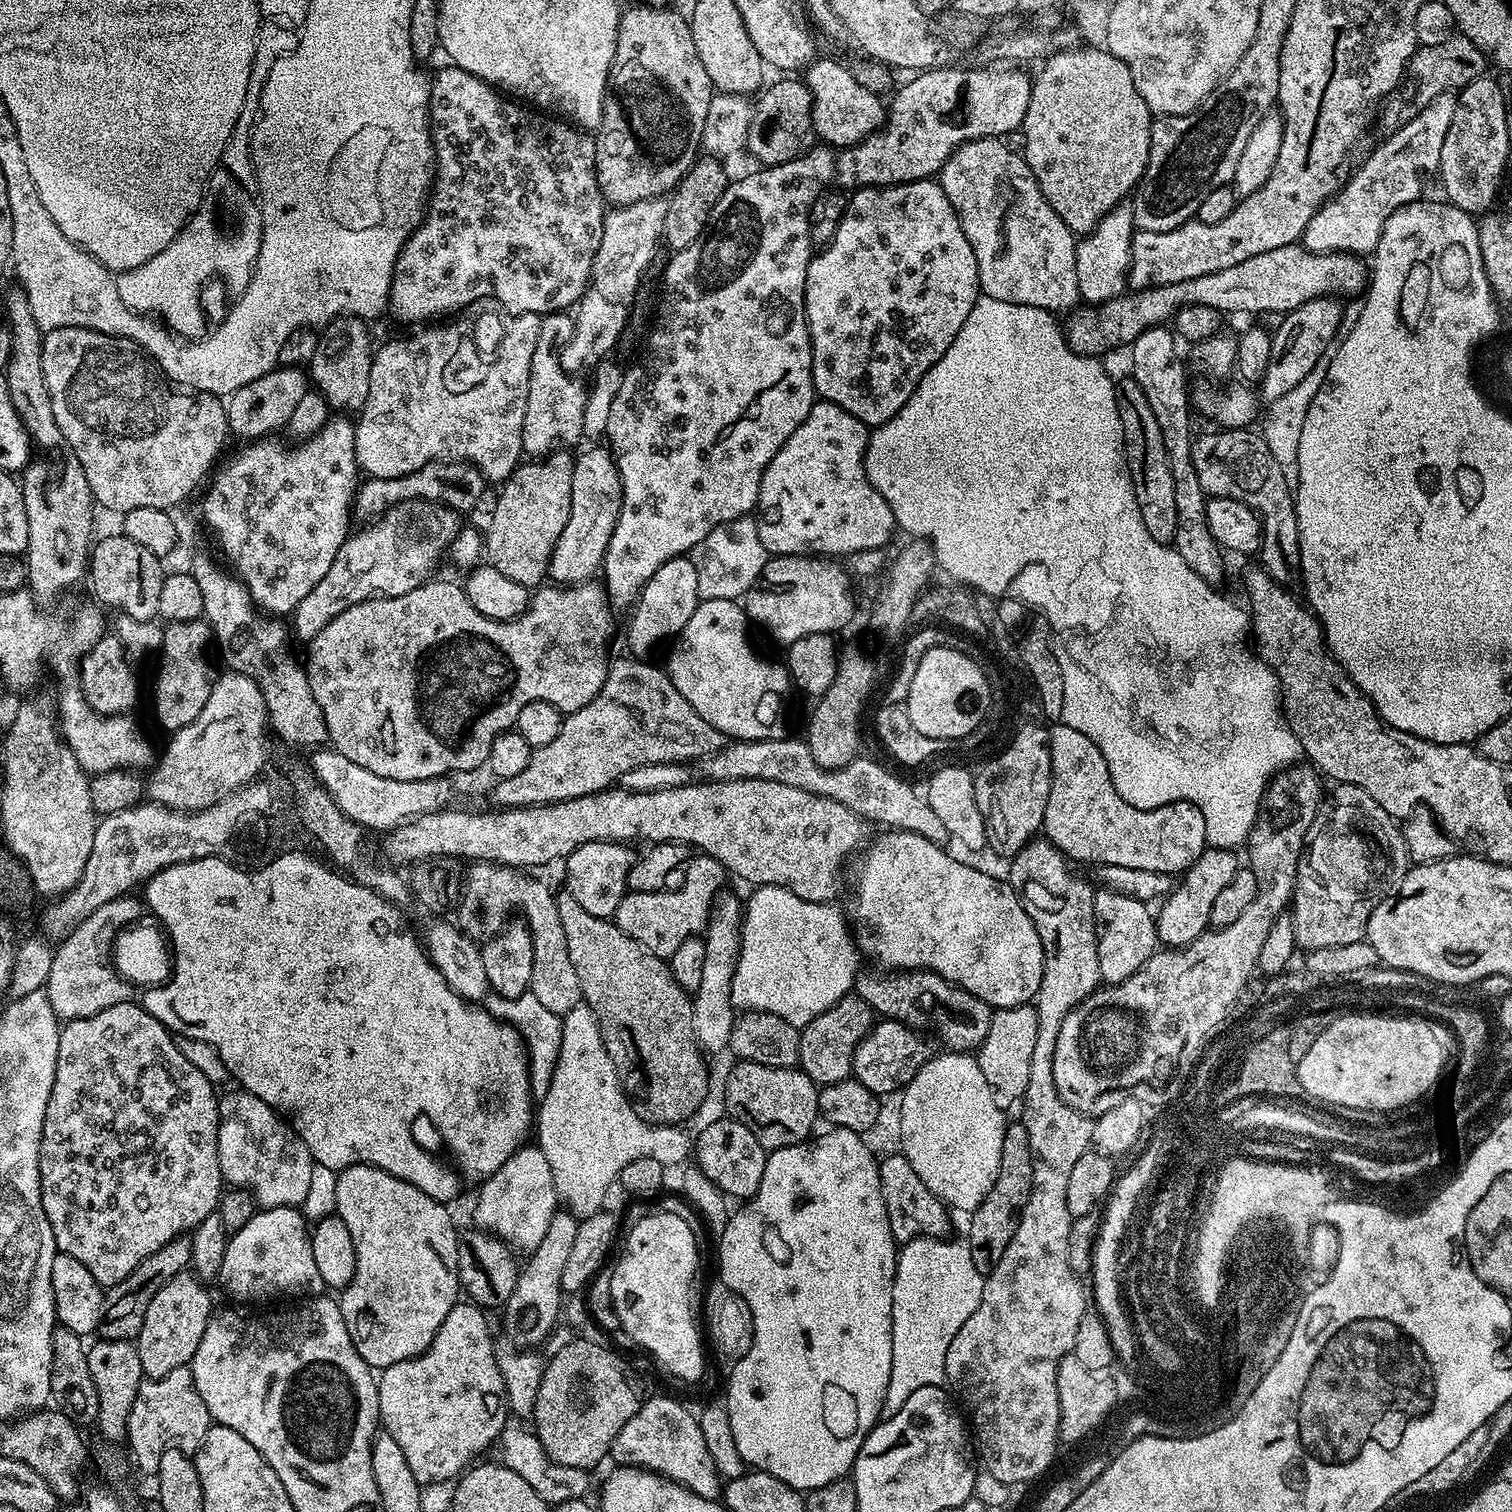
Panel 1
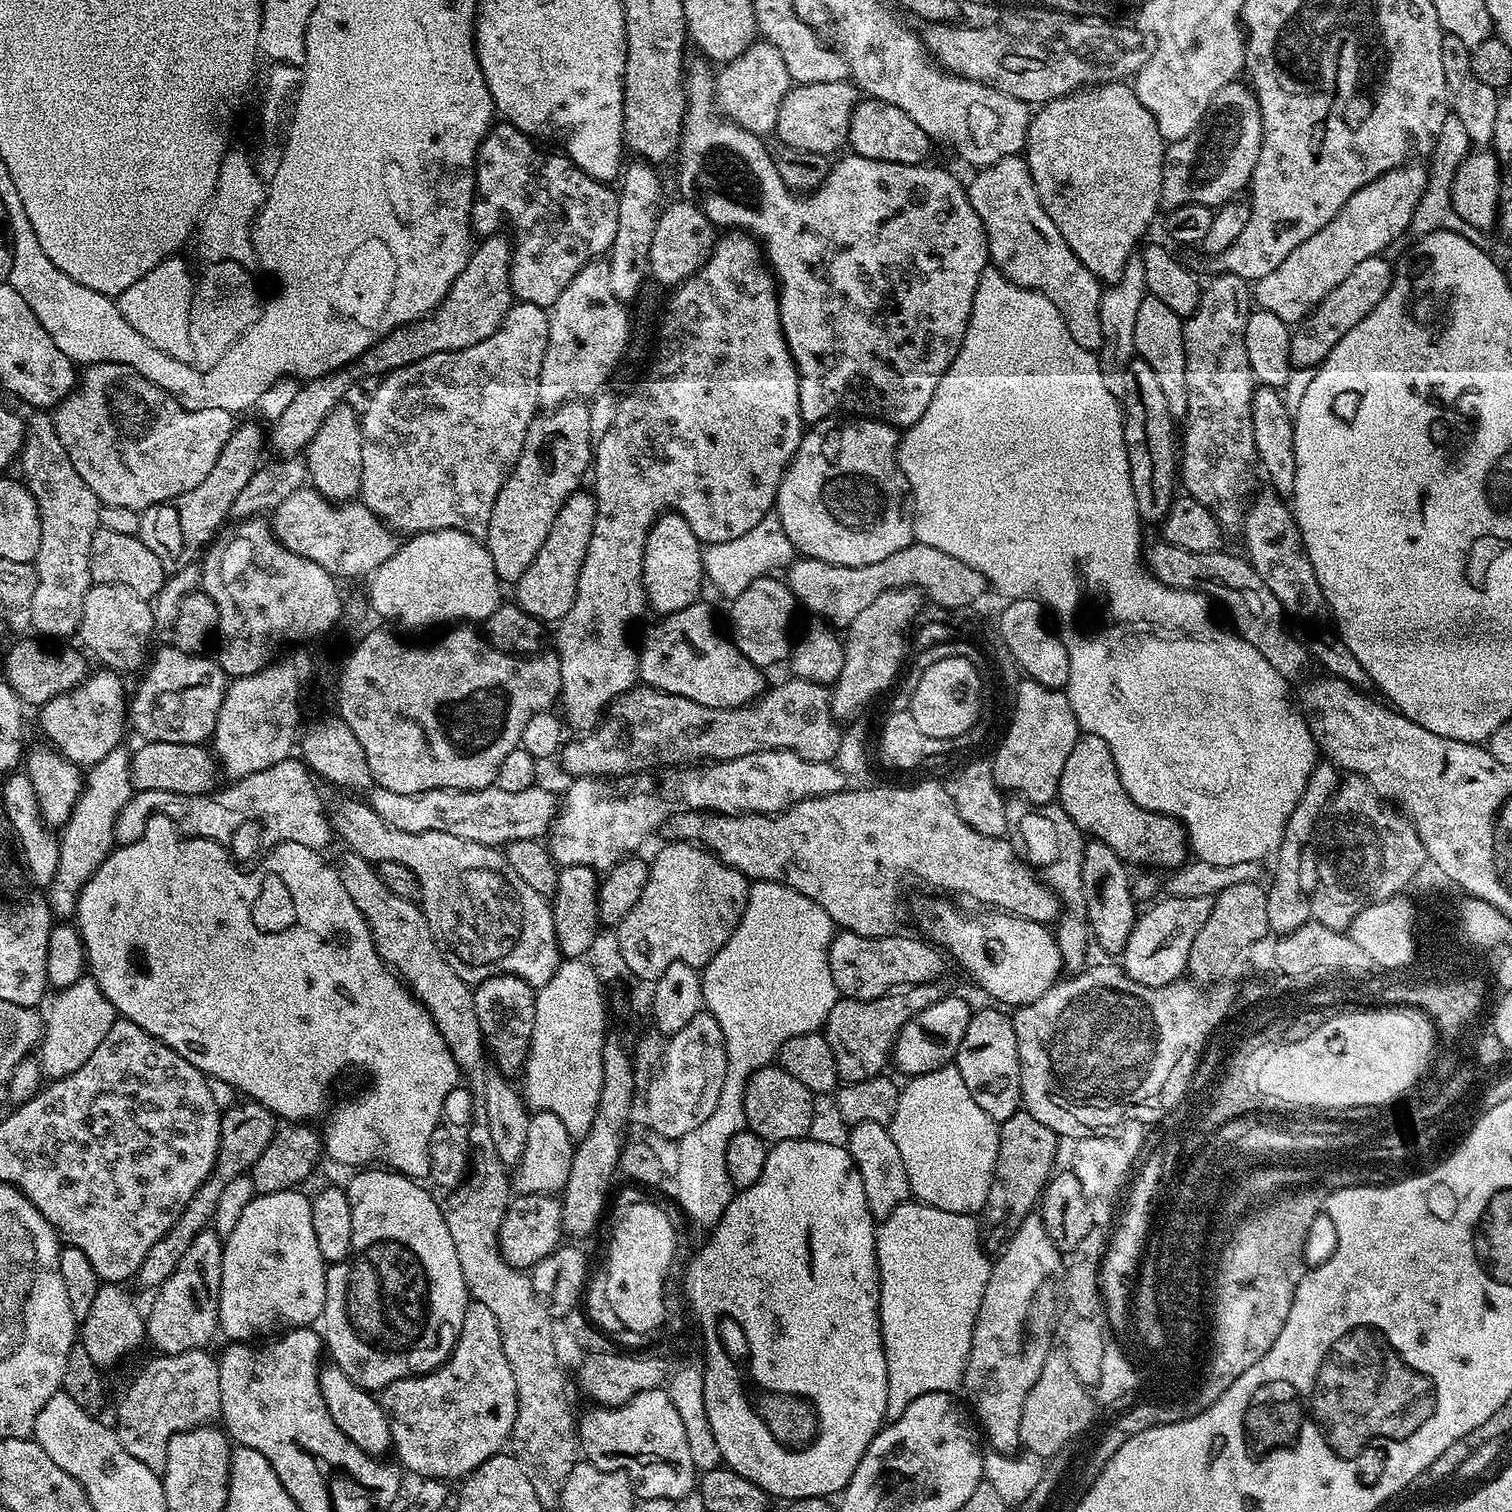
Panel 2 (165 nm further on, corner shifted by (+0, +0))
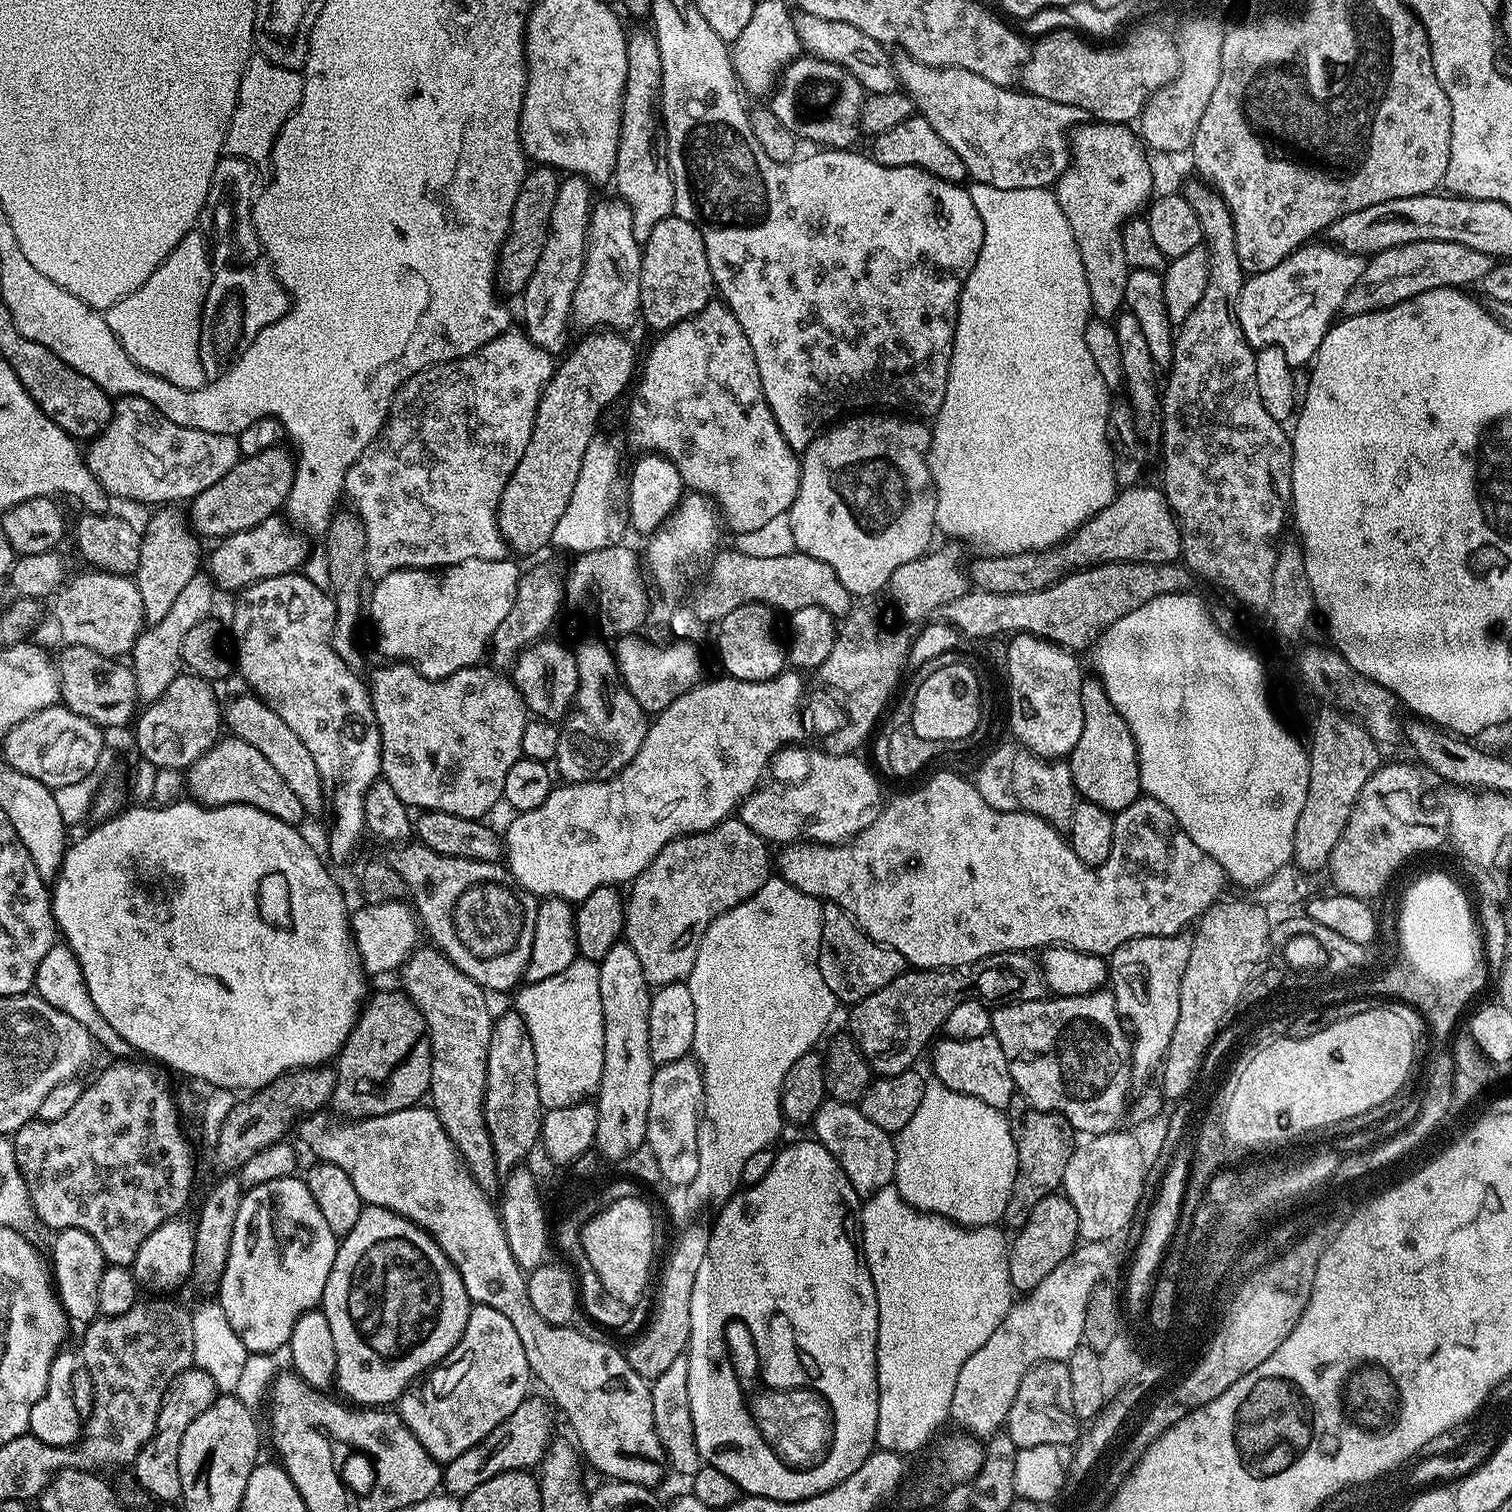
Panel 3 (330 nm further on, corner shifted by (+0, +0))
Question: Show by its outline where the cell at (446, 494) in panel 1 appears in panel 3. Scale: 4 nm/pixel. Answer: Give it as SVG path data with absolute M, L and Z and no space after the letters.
M277 514L266 518L252 529L225 536L215 545L217 548L209 556L207 553L206 572L215 581L215 587L220 590L243 590L259 580L296 572L305 563L308 550L304 548L305 537L297 536L295 531L297 532L297 529L283 515Z

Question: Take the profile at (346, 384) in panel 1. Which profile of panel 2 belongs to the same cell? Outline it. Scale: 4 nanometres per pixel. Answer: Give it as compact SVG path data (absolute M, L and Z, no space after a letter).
M341 402L326 414L306 449L311 487L333 502L352 502L359 497L362 482L362 430L358 412Z

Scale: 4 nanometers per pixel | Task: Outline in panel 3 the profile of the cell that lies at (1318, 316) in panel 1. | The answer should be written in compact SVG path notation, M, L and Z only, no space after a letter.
M1423 240L1382 250L1365 263L1362 278L1358 278L1350 288L1350 294L1346 294L1342 312L1344 316L1361 316L1401 304L1430 290L1464 290L1469 287L1467 284L1479 285L1486 274L1490 274L1493 265L1493 257L1482 254L1482 250L1470 250L1470 246L1462 246L1458 242Z

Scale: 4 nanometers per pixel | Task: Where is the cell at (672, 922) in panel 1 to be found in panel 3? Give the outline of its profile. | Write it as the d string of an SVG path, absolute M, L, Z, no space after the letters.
M729 818L709 832L693 832L690 836L671 840L657 854L654 862L650 862L650 866L646 866L646 870L642 870L642 874L631 881L632 893L627 893L626 896L622 936L634 954L638 954L638 962L642 962L642 970L649 985L687 981L704 931L712 925L713 920L749 900L770 879L768 851L769 845L761 836L754 834L750 826L746 826L739 818Z

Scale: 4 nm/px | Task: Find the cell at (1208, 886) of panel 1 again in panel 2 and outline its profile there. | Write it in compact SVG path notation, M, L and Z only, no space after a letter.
M1169 895L1165 899L1157 899L1149 912L1139 913L1122 953L1122 967L1128 976L1155 988L1172 984L1187 973L1190 946L1194 946L1198 930L1202 930L1206 918L1210 918L1213 901L1211 896L1186 898Z

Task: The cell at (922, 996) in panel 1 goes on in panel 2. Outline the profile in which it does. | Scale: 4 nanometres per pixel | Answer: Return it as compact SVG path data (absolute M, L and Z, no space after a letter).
M847 930L833 935L832 945L828 948L828 961L837 993L850 1000L873 1000L901 986L939 981L944 972L945 953L927 939L900 935L869 938Z

